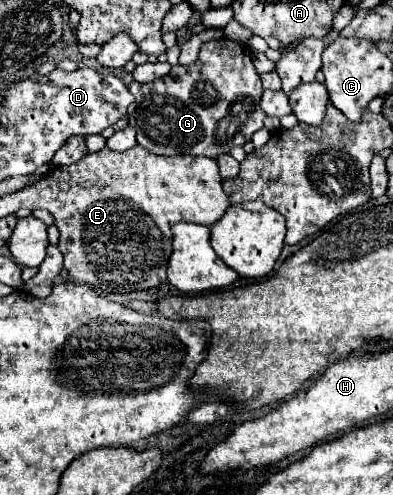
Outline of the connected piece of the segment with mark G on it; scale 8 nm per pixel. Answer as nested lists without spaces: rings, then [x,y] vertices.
[[[212,39],[202,45],[200,55],[194,65],[182,67],[176,65],[172,71],[152,83],[132,83],[130,93],[136,97],[136,103],[128,109],[130,125],[136,127],[138,145],[158,155],[206,155],[218,159],[224,153],[230,153],[232,147],[242,147],[246,141],[252,141],[252,133],[264,127],[266,113],[260,109],[262,81],[254,69],[250,47],[244,43],[226,43],[224,39]]]

